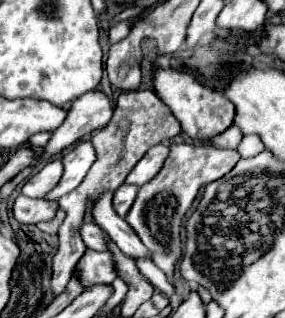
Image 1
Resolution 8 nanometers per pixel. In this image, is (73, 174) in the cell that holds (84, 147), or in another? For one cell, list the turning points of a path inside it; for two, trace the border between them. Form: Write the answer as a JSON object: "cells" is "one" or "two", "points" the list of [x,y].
{"cells":"one","points":[[84,163]]}

